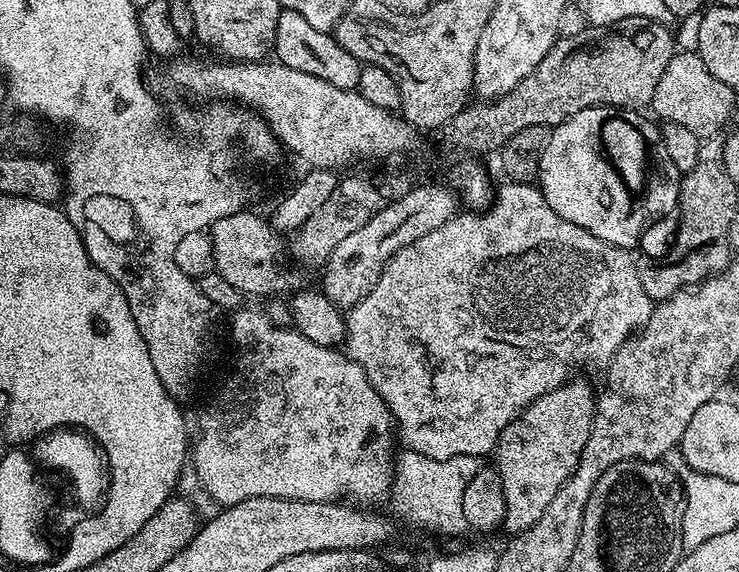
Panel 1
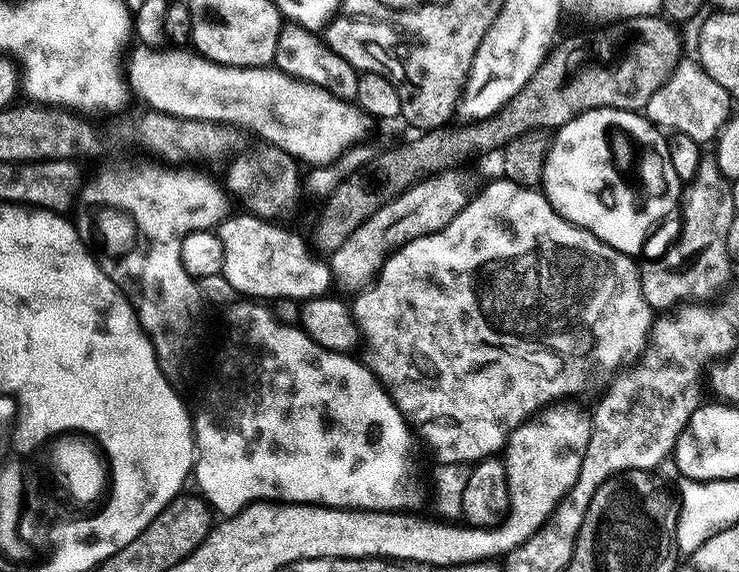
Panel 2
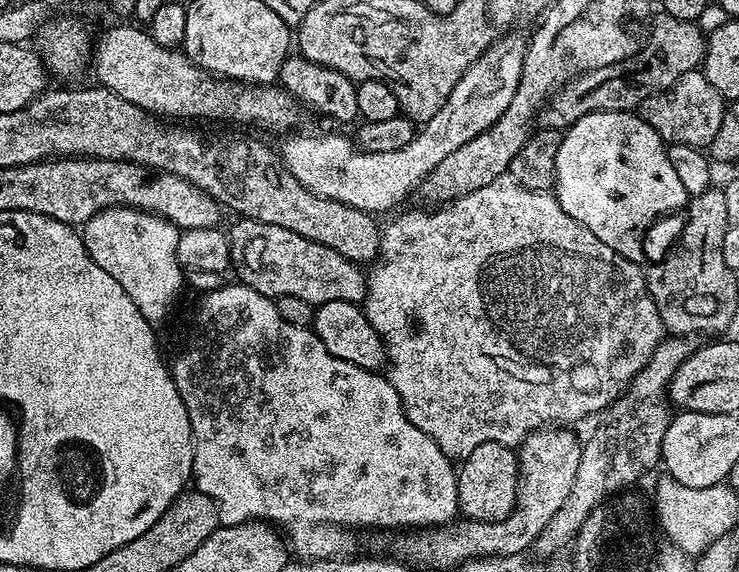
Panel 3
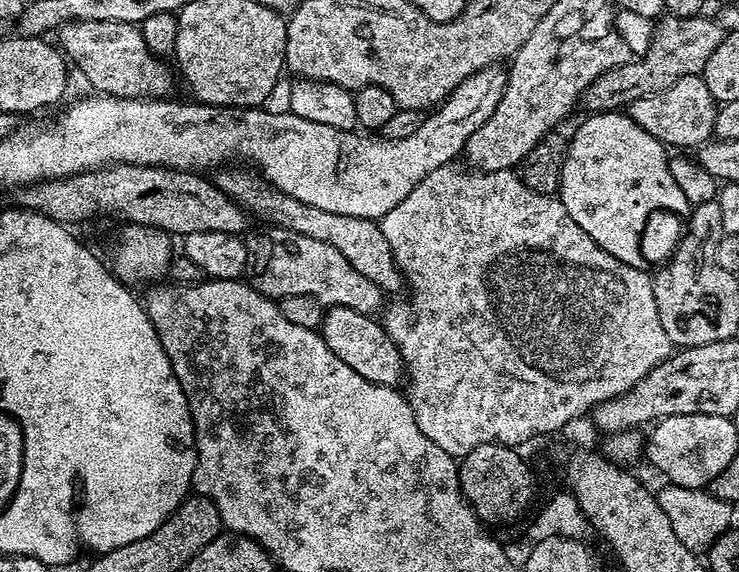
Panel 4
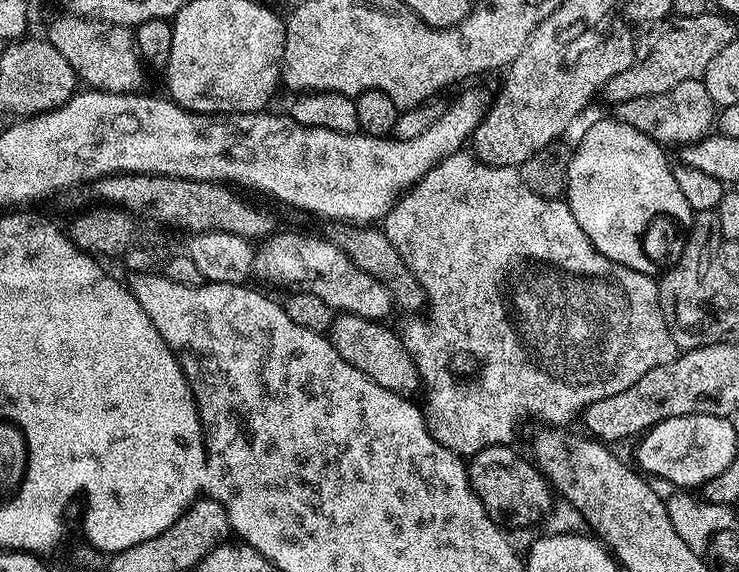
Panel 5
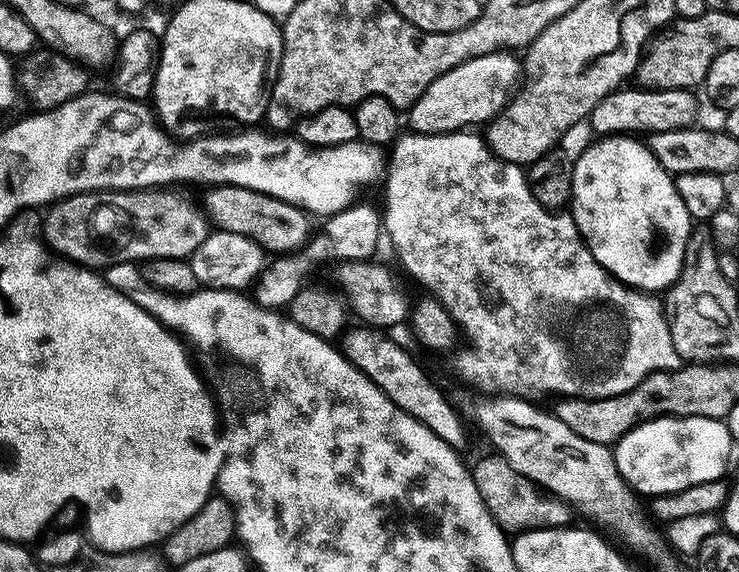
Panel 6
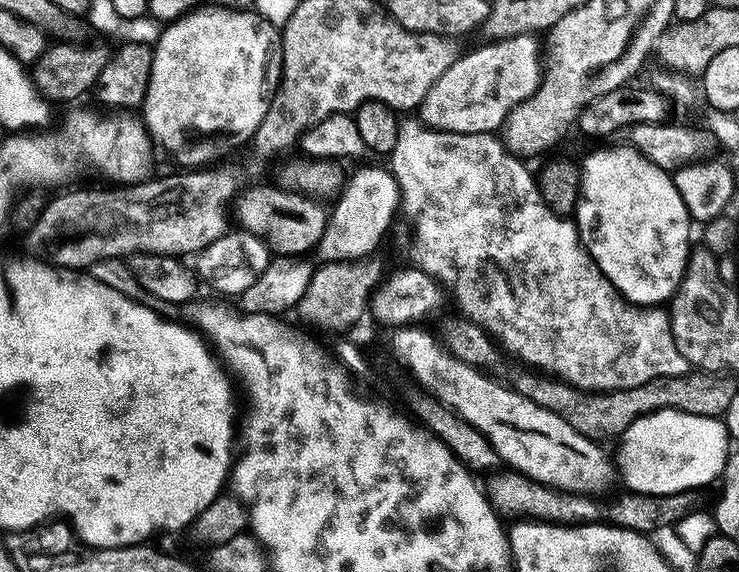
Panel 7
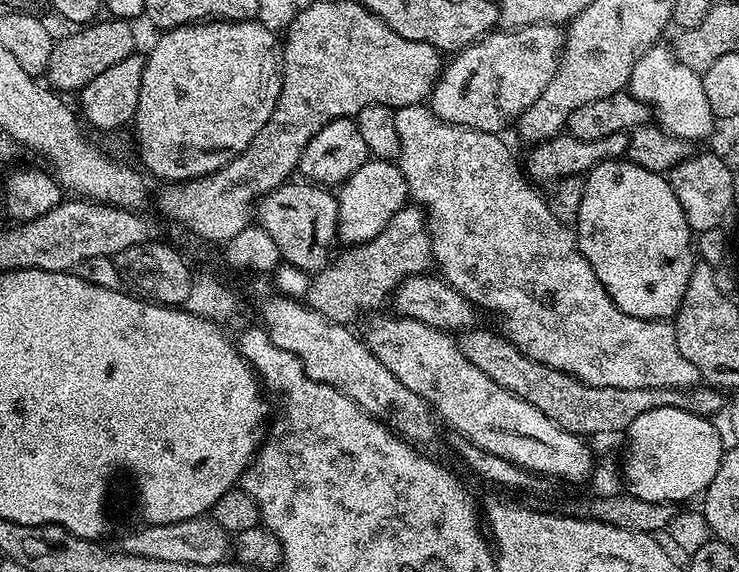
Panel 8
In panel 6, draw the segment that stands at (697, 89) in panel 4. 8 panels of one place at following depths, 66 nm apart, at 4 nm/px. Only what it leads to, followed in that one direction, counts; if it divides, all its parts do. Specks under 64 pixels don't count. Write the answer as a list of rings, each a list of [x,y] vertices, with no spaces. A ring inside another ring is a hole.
[[[628,87],[615,89],[606,98],[602,98],[591,112],[588,124],[597,131],[597,135],[665,133],[666,130],[693,127],[697,123],[698,102],[693,91],[684,88]]]

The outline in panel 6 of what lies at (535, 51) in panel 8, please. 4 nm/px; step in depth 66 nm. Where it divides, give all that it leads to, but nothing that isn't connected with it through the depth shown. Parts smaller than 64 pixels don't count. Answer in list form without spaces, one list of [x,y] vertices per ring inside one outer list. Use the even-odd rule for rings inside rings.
[[[508,50],[482,54],[434,78],[434,82],[426,86],[422,98],[418,98],[407,109],[407,127],[424,136],[437,136],[443,132],[459,132],[476,126],[472,124],[487,125],[504,109],[521,79],[521,61],[512,56],[515,55]]]

